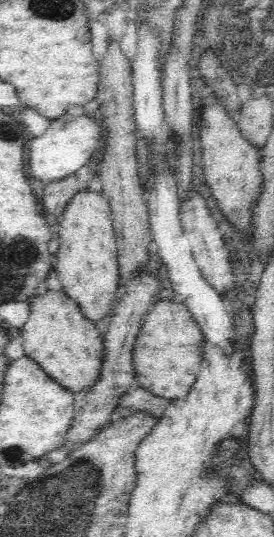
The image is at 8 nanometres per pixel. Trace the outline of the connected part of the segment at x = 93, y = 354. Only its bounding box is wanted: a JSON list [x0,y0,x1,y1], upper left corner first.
[19,289,104,393]

